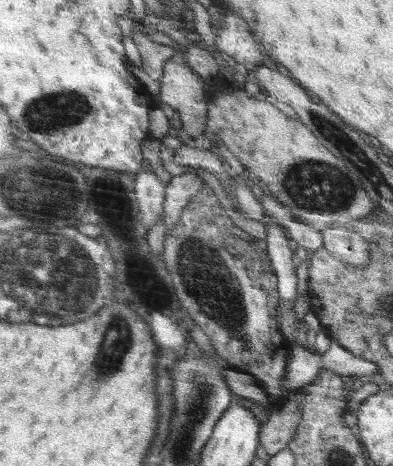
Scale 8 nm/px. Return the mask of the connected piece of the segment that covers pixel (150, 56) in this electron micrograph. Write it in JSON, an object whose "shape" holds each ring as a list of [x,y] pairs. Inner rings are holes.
{"shape":[[[132,28],[132,39],[140,52],[142,68],[150,78],[158,81],[164,76],[164,62],[169,60],[170,52],[166,46],[148,42],[145,38],[140,28]]]}

